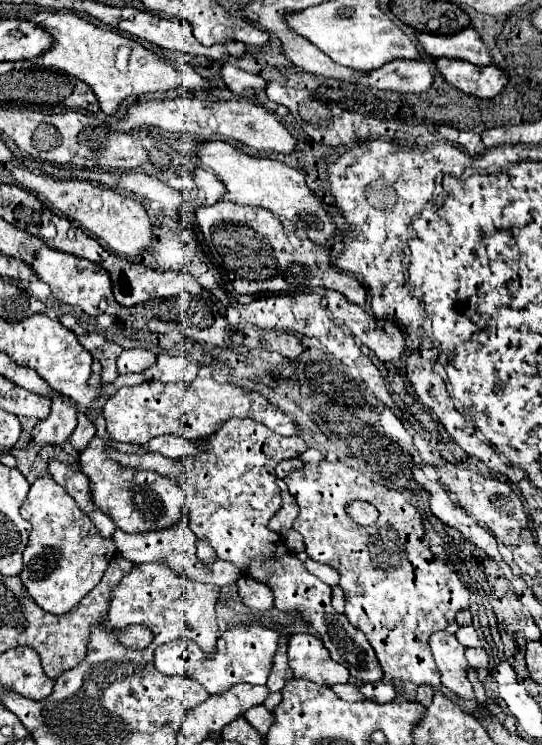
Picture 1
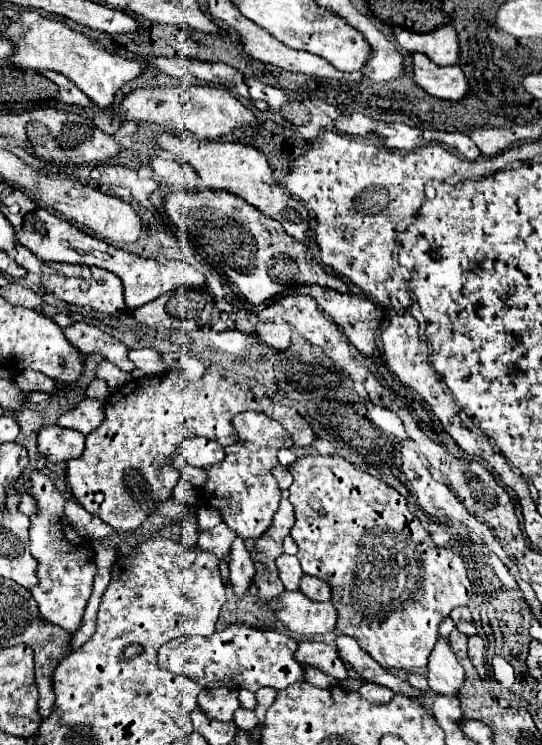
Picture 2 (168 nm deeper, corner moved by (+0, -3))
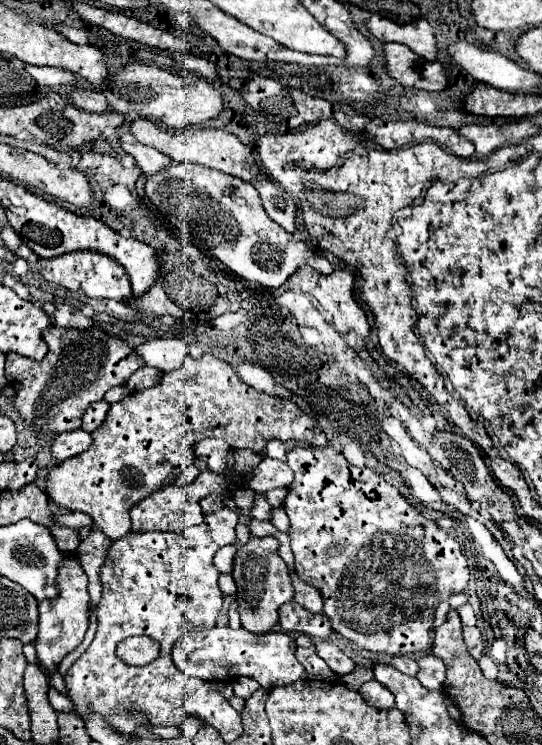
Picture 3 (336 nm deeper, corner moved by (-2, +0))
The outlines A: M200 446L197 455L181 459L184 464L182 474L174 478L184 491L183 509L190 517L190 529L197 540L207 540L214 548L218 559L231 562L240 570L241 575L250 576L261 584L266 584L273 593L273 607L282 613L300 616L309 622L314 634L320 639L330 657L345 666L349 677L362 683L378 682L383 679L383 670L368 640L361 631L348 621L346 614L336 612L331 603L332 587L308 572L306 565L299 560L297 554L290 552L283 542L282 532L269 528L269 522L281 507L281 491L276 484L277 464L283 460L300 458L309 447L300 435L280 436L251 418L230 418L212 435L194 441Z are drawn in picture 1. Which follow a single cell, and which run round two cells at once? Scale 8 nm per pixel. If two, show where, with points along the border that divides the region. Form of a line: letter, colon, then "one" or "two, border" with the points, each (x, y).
A: one

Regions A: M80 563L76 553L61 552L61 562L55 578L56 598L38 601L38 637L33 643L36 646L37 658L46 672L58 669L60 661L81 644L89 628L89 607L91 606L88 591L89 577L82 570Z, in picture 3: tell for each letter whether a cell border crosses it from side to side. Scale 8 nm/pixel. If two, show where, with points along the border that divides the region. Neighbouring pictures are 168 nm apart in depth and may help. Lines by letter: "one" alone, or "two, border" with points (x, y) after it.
A: one

